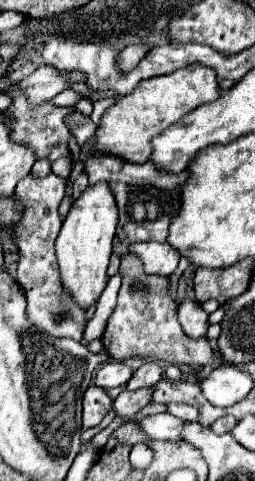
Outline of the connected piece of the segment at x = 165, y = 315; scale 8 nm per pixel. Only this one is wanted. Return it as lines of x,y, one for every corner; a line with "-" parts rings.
132,254
122,256
120,272
124,274
124,280
118,294
118,304
102,334
102,344
114,360
128,360
138,356
164,360
170,364
186,364
192,368
214,366
218,362
206,338
192,340
182,332
182,326
176,318
178,302
168,296
168,278
144,274
140,262
136,262

